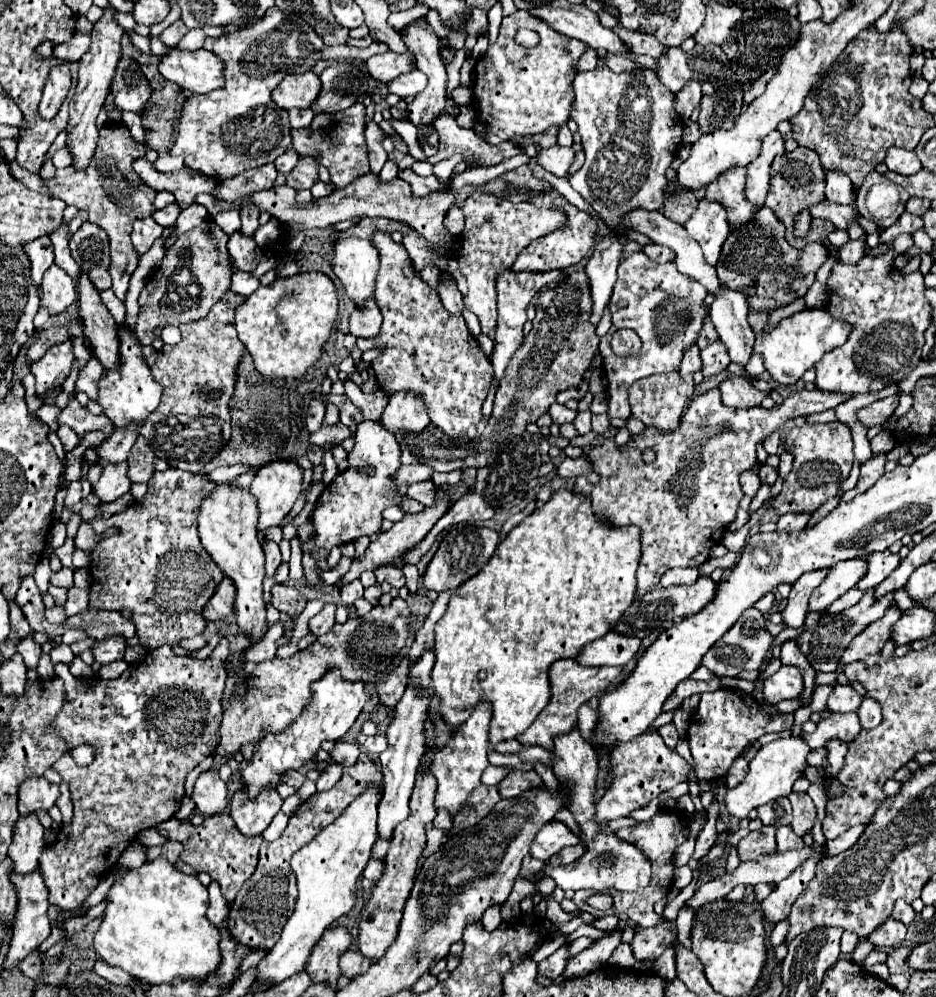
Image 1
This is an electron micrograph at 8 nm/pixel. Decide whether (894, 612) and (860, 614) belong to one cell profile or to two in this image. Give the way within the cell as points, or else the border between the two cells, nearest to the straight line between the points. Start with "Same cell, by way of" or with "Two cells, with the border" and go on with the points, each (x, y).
Two cells, with the border (839, 664), (842, 654), (850, 645), (850, 642), (855, 637), (858, 637), (858, 634), (866, 626), (882, 618), (887, 607), (894, 603)

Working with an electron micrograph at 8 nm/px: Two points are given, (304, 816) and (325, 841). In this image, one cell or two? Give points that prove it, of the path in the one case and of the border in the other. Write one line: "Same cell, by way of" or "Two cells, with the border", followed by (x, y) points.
Two cells, with the border (291, 874), (290, 861), (298, 850), (307, 846), (326, 826), (334, 822), (368, 786), (382, 785)

